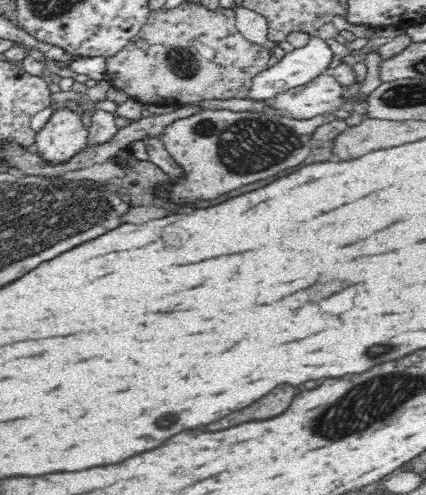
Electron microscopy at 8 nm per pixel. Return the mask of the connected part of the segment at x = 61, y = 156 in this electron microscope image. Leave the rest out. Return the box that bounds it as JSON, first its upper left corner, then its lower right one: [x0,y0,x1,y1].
[33,108,87,165]

